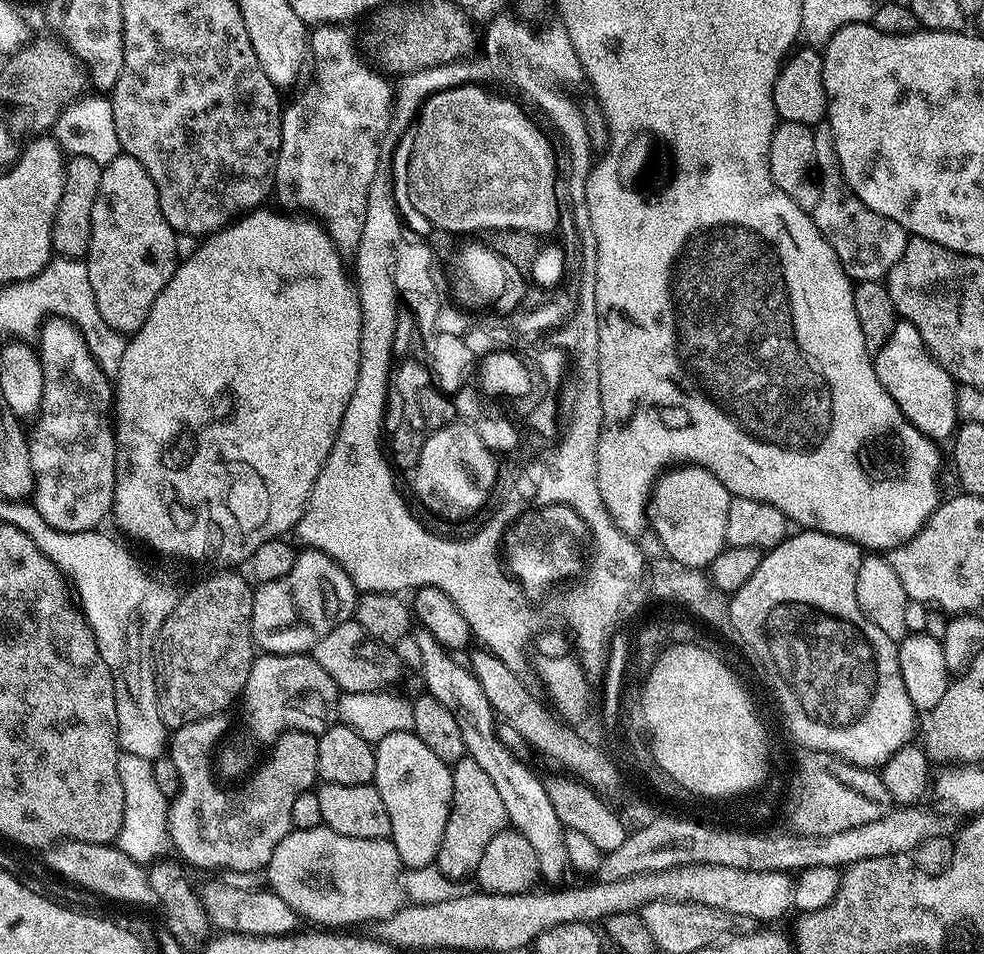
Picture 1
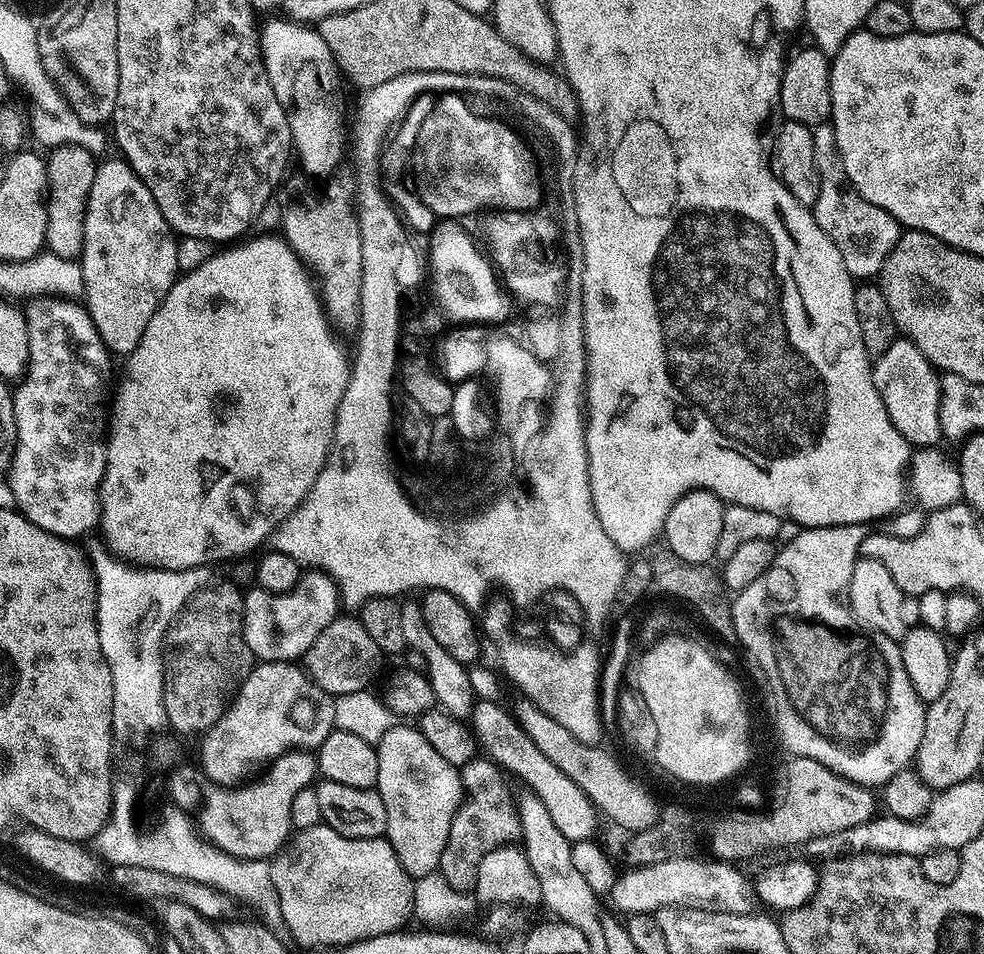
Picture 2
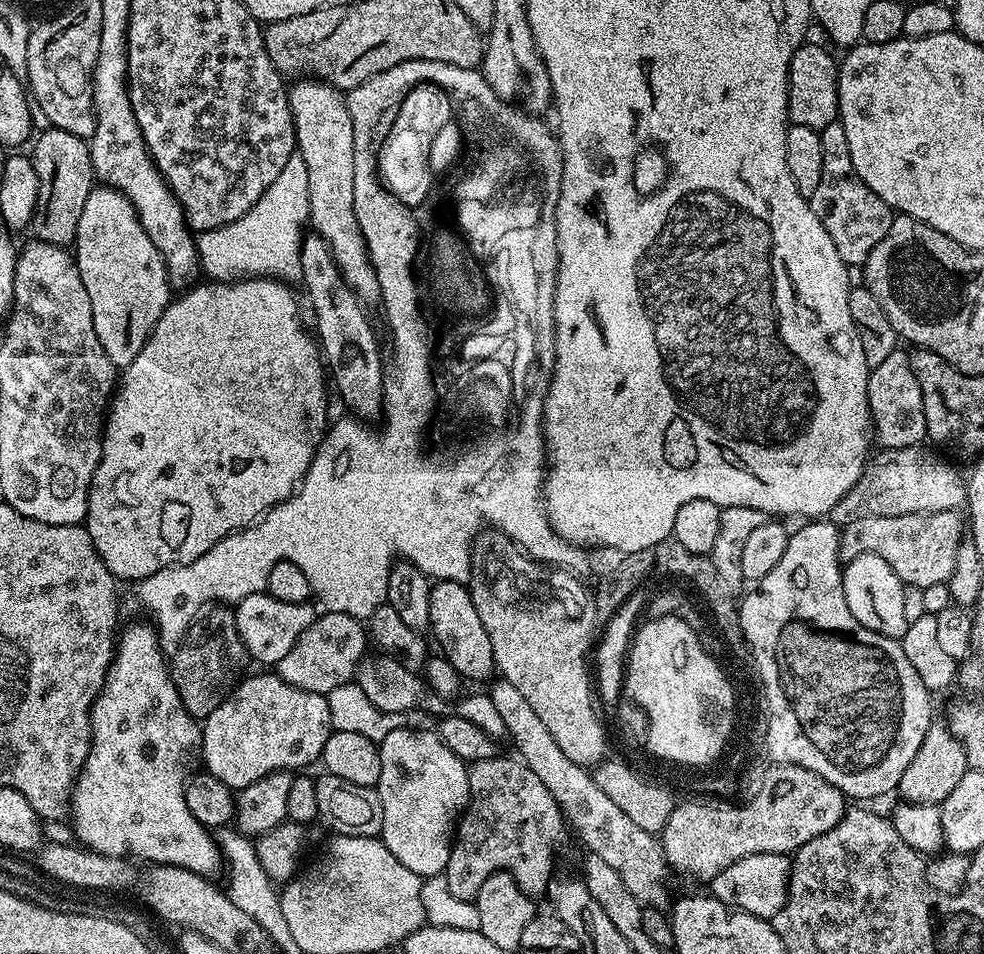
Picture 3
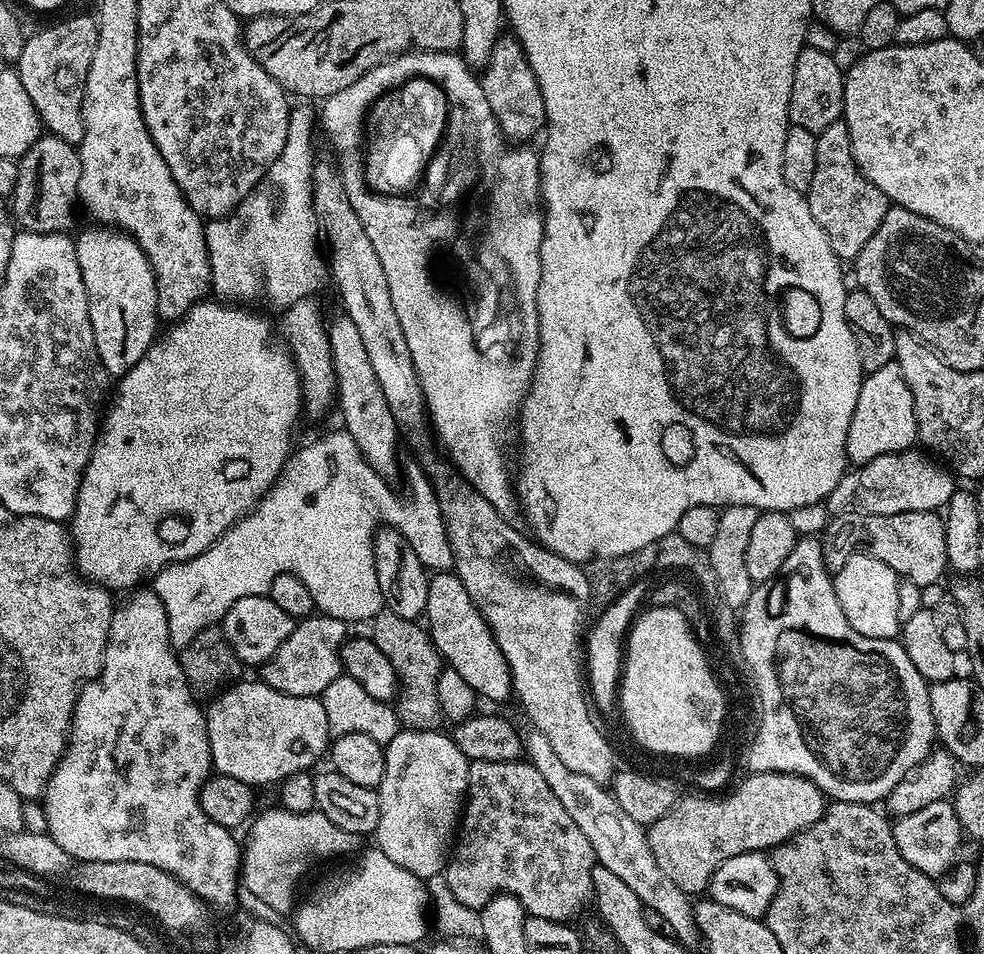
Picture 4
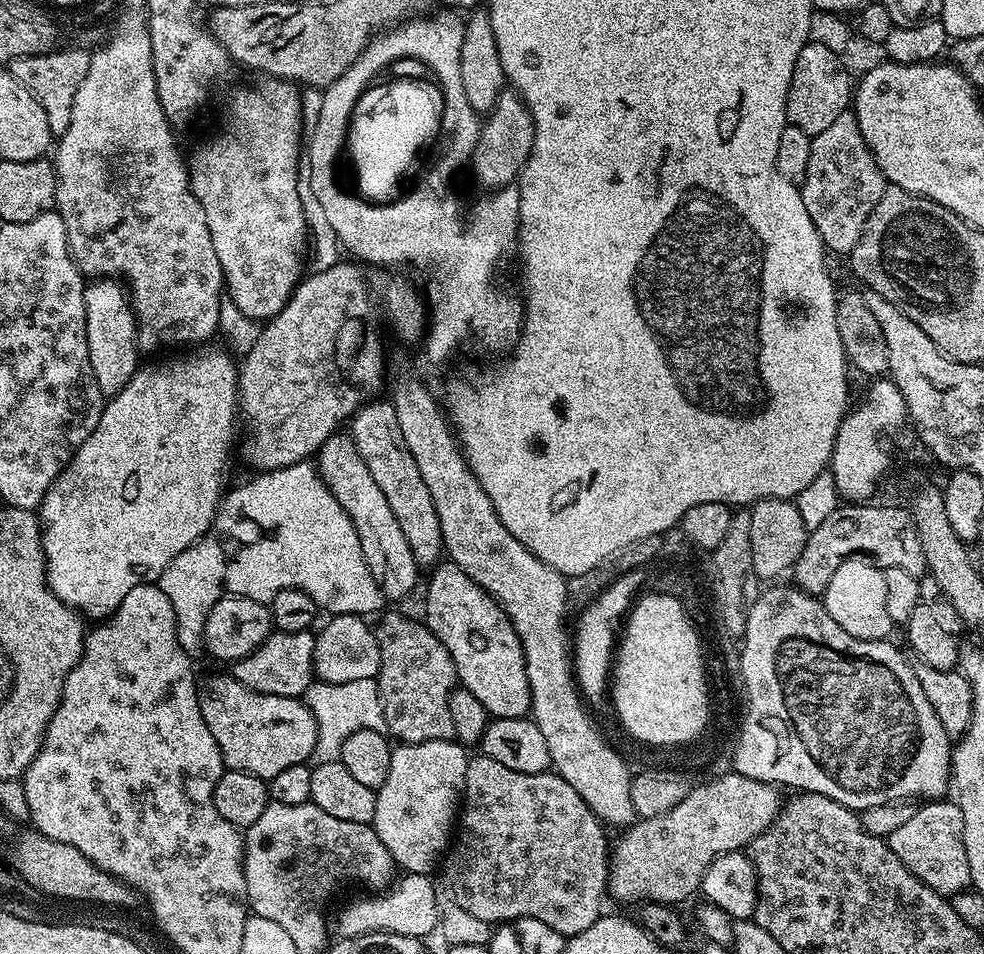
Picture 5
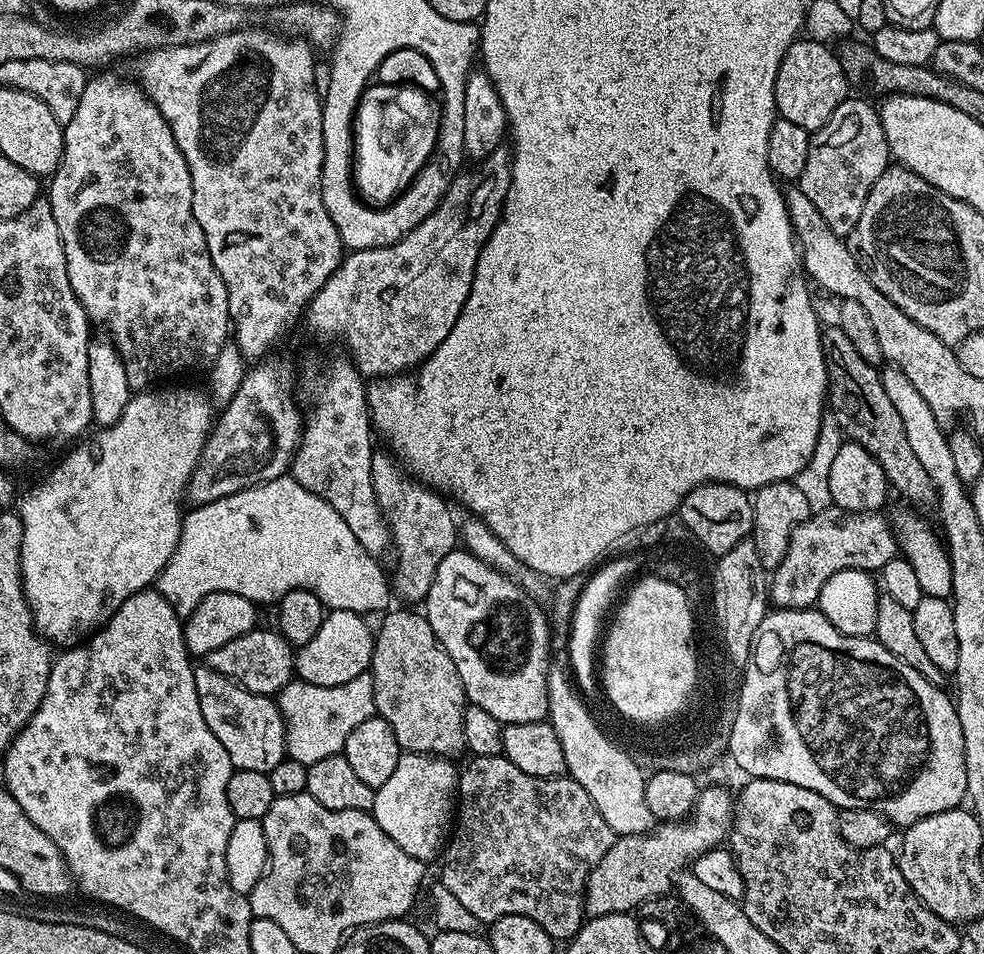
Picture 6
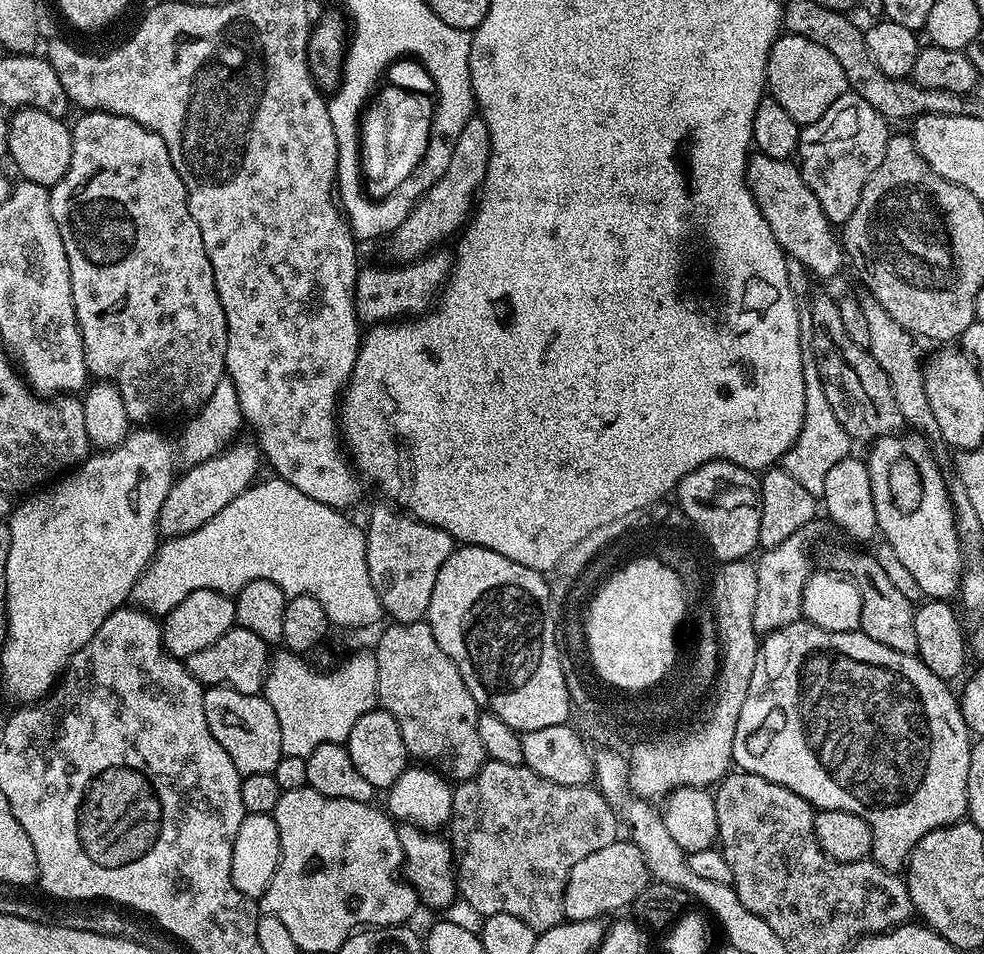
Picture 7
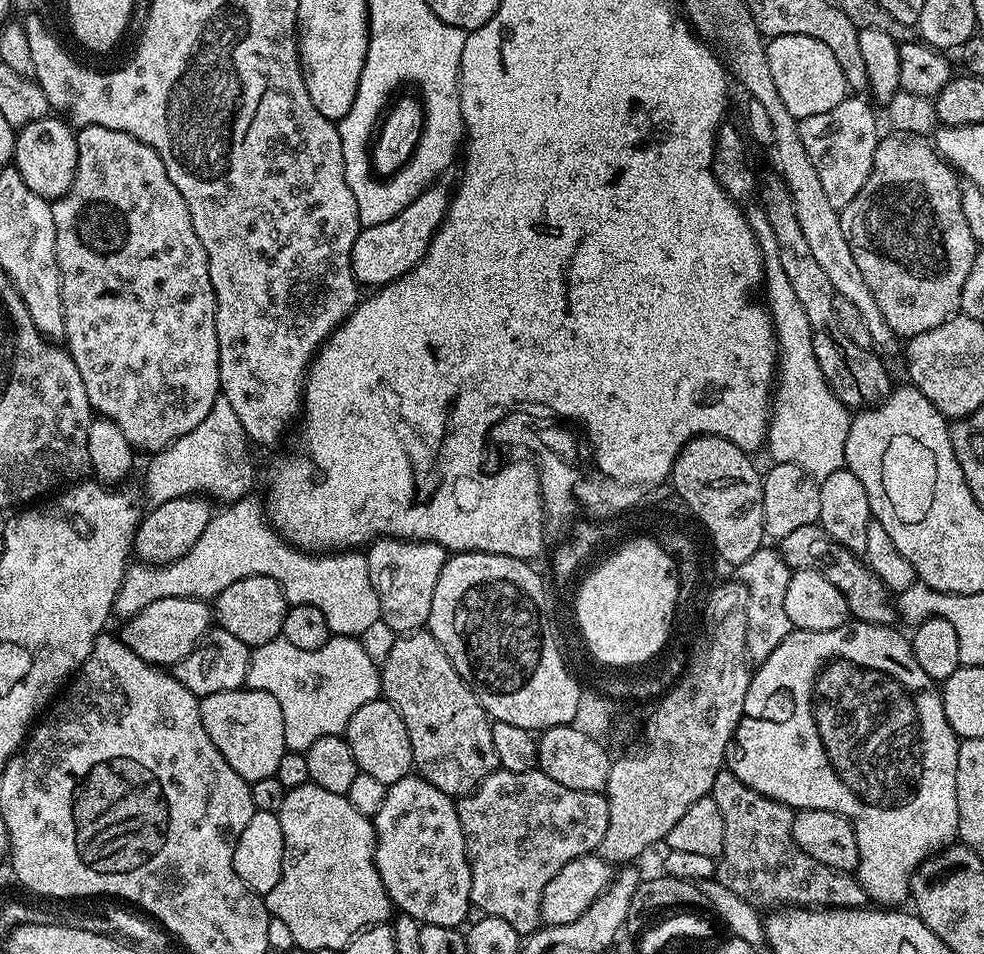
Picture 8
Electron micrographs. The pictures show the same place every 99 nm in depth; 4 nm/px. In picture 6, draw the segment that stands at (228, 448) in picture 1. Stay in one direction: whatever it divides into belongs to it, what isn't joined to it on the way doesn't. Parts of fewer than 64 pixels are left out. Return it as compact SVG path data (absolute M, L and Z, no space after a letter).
M180 388L177 392L152 391L156 390L137 391L133 395L132 401L126 406L122 418L118 418L118 422L96 430L100 432L94 433L95 431L93 431L91 435L84 438L89 438L89 440L81 439L79 441L81 444L37 488L32 488L25 494L20 508L18 504L18 515L22 522L20 577L24 583L24 596L28 599L28 605L32 611L32 623L36 625L36 631L44 637L45 641L51 642L53 645L75 646L85 638L91 637L101 624L105 624L115 614L118 606L122 606L122 602L126 602L126 598L155 585L160 571L164 569L166 562L170 562L170 554L174 554L174 546L178 546L182 523L180 500L182 504L182 497L188 487L190 474L194 474L196 463L204 449L204 443L208 440L208 433L212 430L214 404L207 391L199 392L196 388Z

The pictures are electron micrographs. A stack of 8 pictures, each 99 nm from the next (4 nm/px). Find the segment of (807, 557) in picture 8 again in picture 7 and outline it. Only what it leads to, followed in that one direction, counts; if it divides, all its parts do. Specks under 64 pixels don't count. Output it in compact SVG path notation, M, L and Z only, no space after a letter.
M840 548L837 552L825 554L823 567L839 572L858 586L858 594L862 594L859 631L864 632L866 638L874 638L874 642L882 642L882 646L890 646L890 650L916 655L918 637L914 635L914 602L894 587L892 580L882 571L882 565L878 563L875 554L871 551L855 552L852 548Z

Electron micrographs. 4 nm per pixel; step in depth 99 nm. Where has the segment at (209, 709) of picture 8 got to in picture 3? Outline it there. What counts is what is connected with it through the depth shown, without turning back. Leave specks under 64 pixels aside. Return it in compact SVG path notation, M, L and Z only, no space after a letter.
M245 675L232 692L203 721L204 747L202 749L202 764L214 778L226 782L233 790L250 787L259 779L266 778L272 772L287 772L289 770L304 770L307 764L312 764L324 755L324 747L330 733L333 731L330 722L330 706L327 696L319 696L301 688L290 686L281 676Z

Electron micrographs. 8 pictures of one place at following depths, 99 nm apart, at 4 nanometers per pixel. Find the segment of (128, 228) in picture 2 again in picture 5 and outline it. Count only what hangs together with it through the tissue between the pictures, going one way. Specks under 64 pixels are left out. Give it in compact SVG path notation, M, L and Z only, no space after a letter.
M96 278L84 289L86 301L86 338L90 350L90 366L94 378L100 387L100 393L105 398L111 398L119 394L130 382L130 378L138 371L136 356L138 357L138 345L136 343L136 316L132 312L132 301L123 283L112 278Z

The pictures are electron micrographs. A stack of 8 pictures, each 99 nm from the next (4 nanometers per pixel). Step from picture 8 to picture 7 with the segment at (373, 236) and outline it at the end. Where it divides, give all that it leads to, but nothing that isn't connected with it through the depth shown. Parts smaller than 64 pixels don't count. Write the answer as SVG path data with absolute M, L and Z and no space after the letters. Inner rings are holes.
M474 114L470 122L462 130L458 142L454 146L454 158L450 160L449 169L442 178L430 186L430 190L414 206L412 213L398 226L390 237L392 252L400 262L419 260L437 247L439 240L453 233L469 219L474 208L474 201L486 178L486 170L490 162L490 130L479 114ZM461 223L461 224L460 224ZM436 244L436 245L435 245Z

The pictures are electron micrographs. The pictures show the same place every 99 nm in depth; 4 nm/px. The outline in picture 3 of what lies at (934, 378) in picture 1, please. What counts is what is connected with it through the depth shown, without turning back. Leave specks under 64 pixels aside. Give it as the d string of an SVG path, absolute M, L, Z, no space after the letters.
M897 350L890 354L890 358L885 358L878 362L878 366L868 373L868 405L872 415L872 426L874 429L874 440L880 448L894 449L904 447L914 447L919 445L926 436L926 418L924 417L924 407L922 406L922 386L918 386L918 378L914 378L912 361L909 353Z

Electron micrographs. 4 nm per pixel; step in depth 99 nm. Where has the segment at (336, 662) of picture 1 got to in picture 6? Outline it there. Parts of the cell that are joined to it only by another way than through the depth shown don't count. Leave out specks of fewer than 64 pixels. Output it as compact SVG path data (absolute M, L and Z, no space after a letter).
M257 626L242 634L242 638L234 638L226 642L226 646L218 646L218 650L206 657L206 666L226 679L233 680L239 688L259 696L275 697L294 679L296 658L293 645L289 644L288 639L281 636L279 631L269 628Z

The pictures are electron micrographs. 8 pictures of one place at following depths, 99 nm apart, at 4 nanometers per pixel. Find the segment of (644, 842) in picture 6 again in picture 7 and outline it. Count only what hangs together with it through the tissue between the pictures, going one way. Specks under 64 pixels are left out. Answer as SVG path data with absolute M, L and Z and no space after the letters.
M617 838L610 846L602 846L602 850L594 850L594 854L582 858L582 862L570 870L570 878L564 887L564 920L598 920L607 917L607 912L627 909L649 883L650 875L642 851L630 839Z

